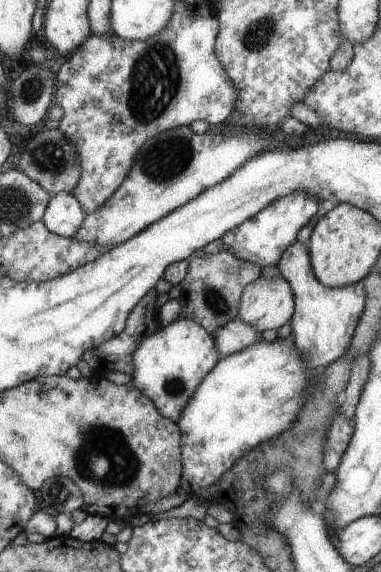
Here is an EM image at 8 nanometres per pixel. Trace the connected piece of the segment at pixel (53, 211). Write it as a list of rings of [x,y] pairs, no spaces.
[[[62,191],[49,200],[42,222],[50,232],[70,239],[80,228],[84,217],[78,199],[72,193]]]

